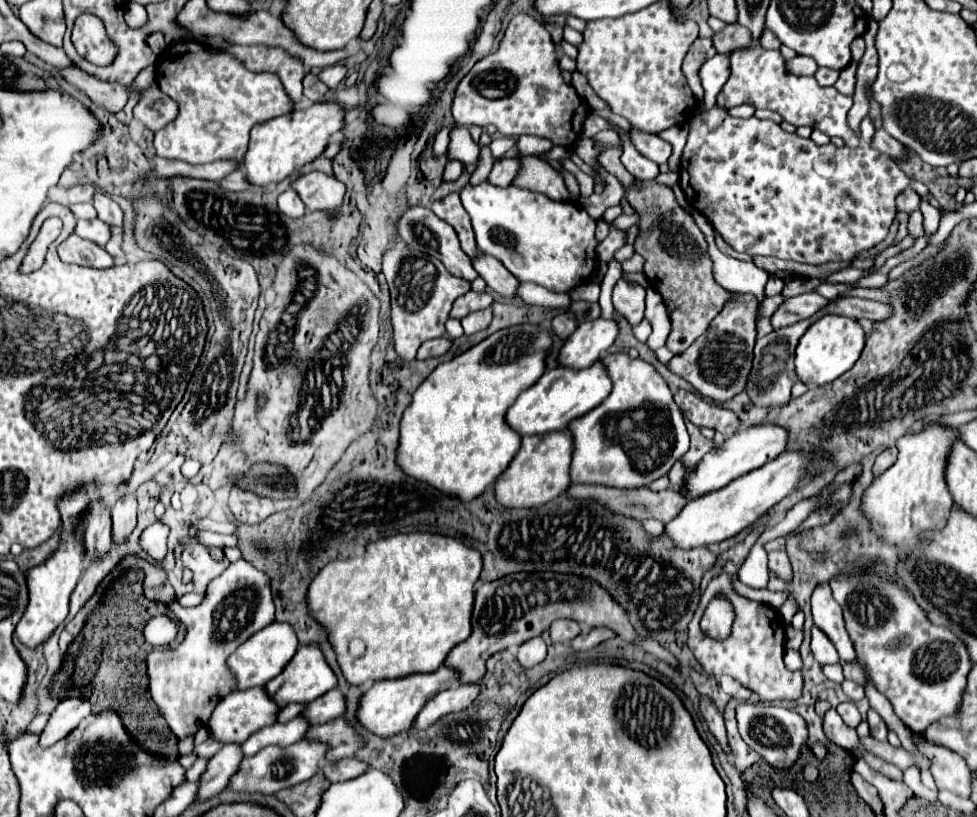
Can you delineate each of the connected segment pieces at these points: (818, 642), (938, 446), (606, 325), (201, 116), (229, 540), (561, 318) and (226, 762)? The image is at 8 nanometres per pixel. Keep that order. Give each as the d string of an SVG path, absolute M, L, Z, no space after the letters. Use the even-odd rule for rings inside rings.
M813 627L811 651L813 651L815 659L817 659L821 665L839 663L839 655L837 655L837 651L833 651L833 643L829 643L829 639L825 639L825 635L821 635L821 631L817 631L817 627Z
M929 425L913 437L903 435L897 441L899 455L895 465L877 477L863 495L863 511L871 519L873 529L887 543L899 547L901 555L915 547L919 533L925 529L941 529L949 519L953 499L945 481L945 469L957 439L959 433L945 425Z
M599 317L595 321L585 321L567 339L559 361L563 367L589 367L615 343L617 335L619 325L615 319Z
M197 39L171 43L159 55L155 75L159 89L179 105L177 117L155 133L157 155L165 159L181 159L187 163L211 163L217 159L241 161L251 129L293 109L277 75L253 73L235 55L213 51Z
M199 531L197 539L205 545L217 545L217 547L239 547L235 535L219 535L219 533L209 533L209 531Z
M565 311L557 317L553 317L553 333L561 339L567 339L575 331L575 327L577 327L577 317L571 311Z
M227 743L211 761L209 767L205 771L205 775L201 777L201 787L199 787L199 795L197 801L205 801L211 795L219 793L221 789L227 787L229 779L239 771L239 763L243 761L243 751L239 743Z

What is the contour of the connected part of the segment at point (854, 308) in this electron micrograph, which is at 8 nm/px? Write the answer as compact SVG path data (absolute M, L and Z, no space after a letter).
M845 297L845 299L837 299L833 303L833 307L829 307L829 313L839 313L839 315L851 317L855 321L859 321L859 319L885 321L893 315L893 309L889 305L883 305L883 303L877 303L877 301Z

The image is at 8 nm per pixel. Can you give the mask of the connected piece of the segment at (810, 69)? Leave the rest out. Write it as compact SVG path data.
M801 55L787 61L787 67L789 67L789 71L793 71L797 75L813 75L817 71L817 65L813 65L813 61L809 61L809 59L801 57Z

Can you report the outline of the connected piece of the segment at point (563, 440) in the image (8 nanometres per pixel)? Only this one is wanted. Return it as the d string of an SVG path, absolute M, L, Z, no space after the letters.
M567 427L545 435L523 437L517 457L509 463L507 471L495 483L497 501L513 509L513 507L539 507L559 497L571 485L571 475L569 475L571 457L573 457L573 435Z

